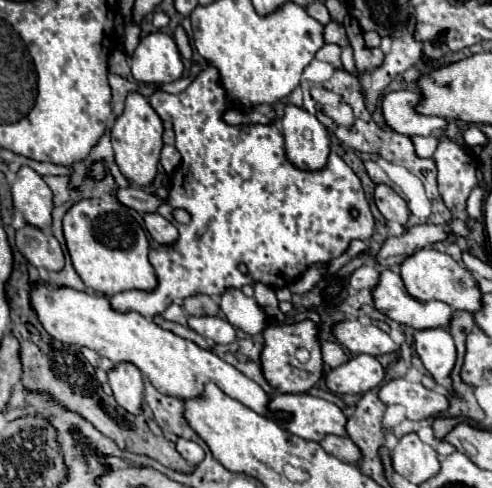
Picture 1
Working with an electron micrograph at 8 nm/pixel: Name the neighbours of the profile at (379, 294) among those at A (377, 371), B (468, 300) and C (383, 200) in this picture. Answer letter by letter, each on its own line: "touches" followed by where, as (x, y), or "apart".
A: apart
B: touches (418, 298)
C: apart

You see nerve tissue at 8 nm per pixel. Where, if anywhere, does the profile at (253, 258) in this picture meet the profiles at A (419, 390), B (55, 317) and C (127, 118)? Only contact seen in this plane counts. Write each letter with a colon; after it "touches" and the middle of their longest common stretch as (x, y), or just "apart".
A: apart
B: touches (128, 310)
C: touches (156, 112)

